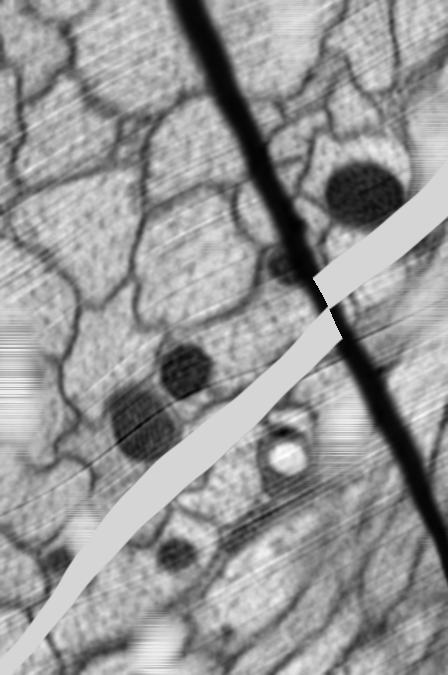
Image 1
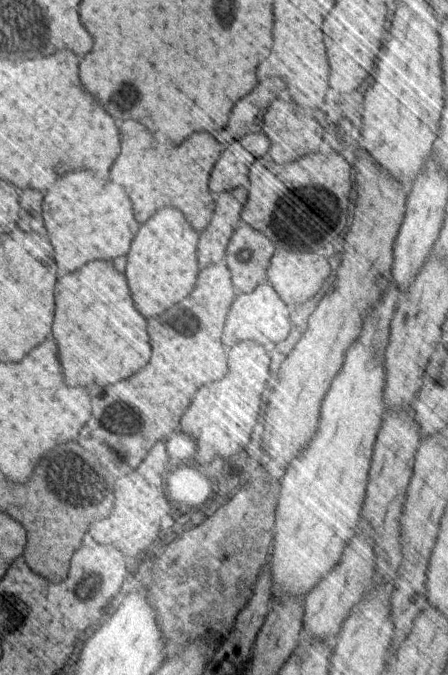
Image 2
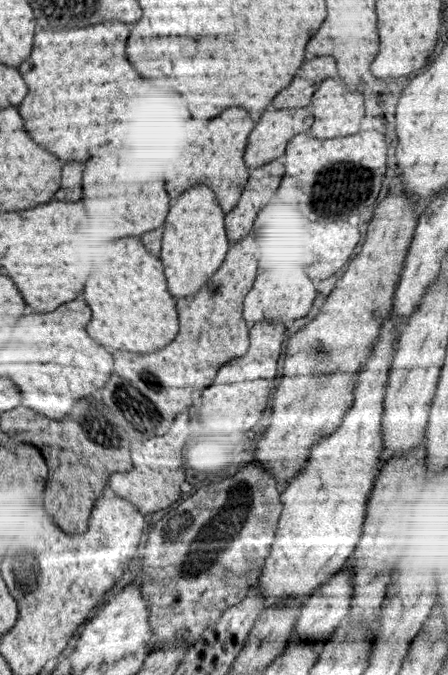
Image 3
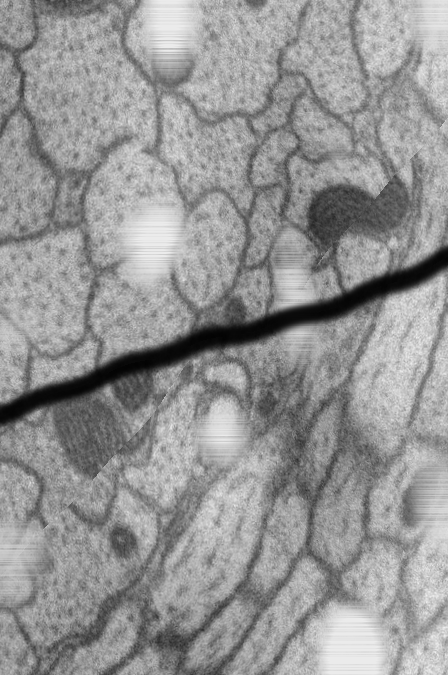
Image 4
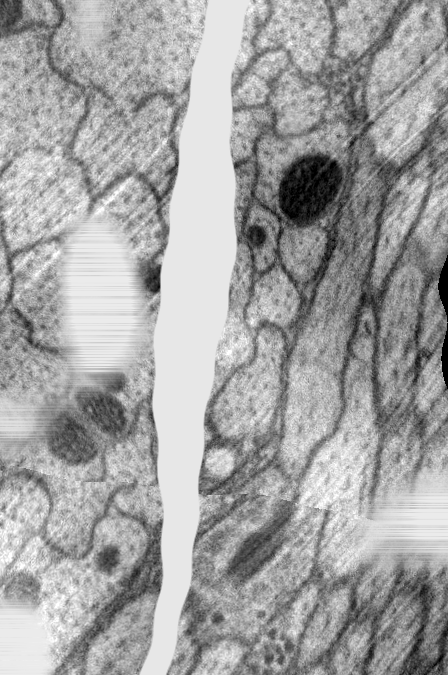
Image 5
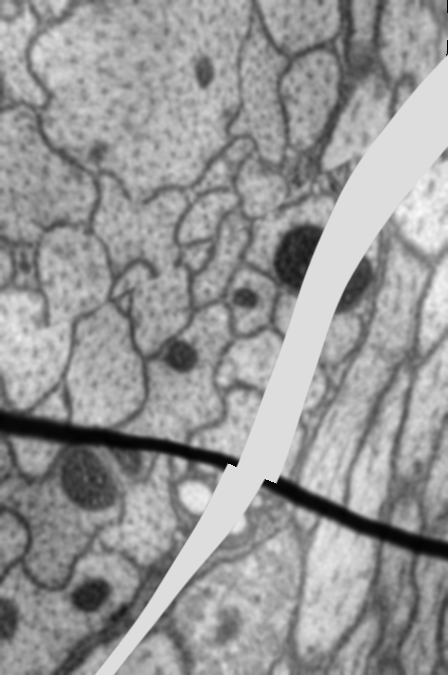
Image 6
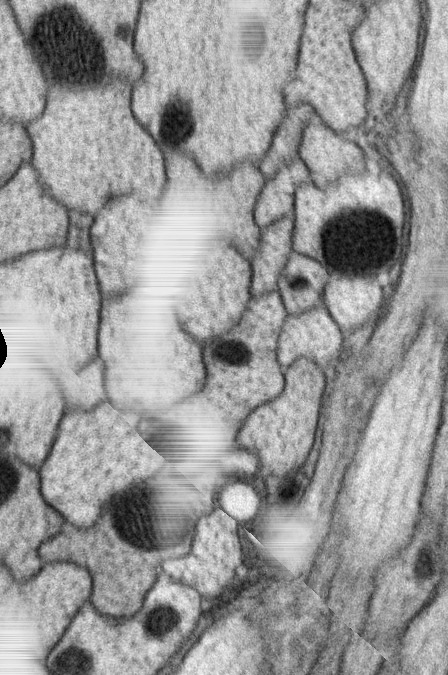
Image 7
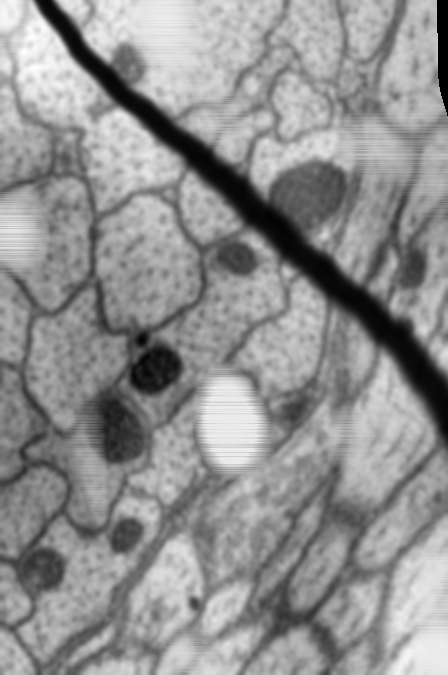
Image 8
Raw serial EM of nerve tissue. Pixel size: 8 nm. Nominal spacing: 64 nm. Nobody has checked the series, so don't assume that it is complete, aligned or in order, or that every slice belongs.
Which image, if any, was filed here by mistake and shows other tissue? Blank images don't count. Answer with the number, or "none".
none

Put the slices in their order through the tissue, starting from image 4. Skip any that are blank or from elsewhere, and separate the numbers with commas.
4, 1, 7, 8, 2, 6, 5, 3

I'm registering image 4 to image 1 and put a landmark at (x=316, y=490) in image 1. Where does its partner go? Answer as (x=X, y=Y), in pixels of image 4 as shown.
(x=248, y=453)

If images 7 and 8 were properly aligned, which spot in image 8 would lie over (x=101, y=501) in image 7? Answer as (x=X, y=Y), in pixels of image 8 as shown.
(x=77, y=404)

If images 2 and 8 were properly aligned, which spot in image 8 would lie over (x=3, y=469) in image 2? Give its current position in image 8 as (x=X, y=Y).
(x=52, y=426)

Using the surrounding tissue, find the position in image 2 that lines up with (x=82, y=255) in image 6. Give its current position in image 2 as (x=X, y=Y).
(x=97, y=207)

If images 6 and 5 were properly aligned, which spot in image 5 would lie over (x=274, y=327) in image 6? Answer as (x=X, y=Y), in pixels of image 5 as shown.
(x=280, y=258)

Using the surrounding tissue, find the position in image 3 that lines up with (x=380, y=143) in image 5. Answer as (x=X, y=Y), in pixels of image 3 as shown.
(x=416, y=155)

